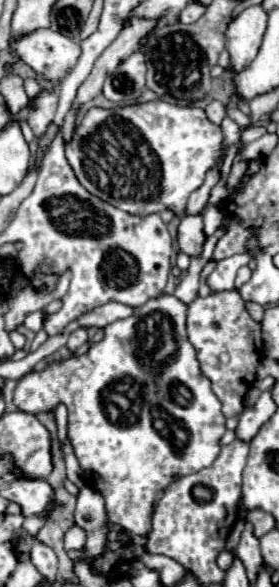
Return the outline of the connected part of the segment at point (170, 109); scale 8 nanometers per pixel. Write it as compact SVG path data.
M155 99L149 103L135 103L115 109L89 109L75 127L65 153L69 165L75 171L75 177L91 195L131 215L151 215L171 209L177 217L181 217L185 213L189 195L199 189L199 185L203 185L207 169L211 169L211 165L223 157L225 143L221 127L207 121L203 109L179 107L163 99Z

